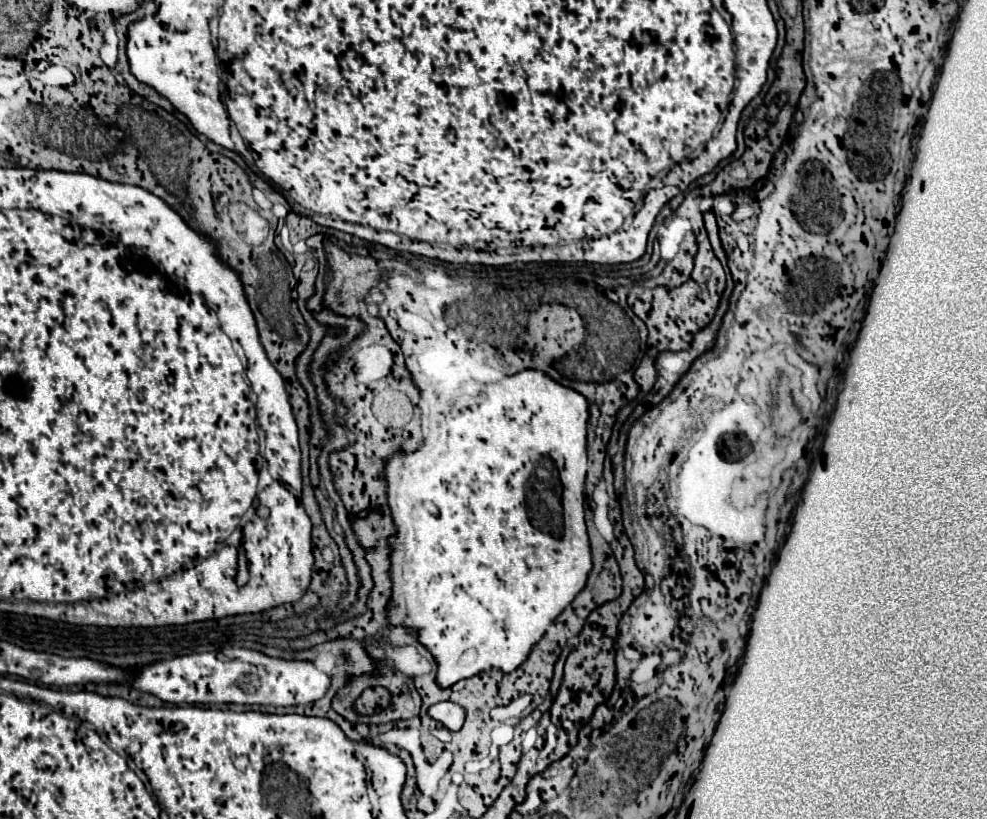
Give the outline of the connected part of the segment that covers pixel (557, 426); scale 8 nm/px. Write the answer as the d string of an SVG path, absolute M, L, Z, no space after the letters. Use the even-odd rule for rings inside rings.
M525 369L515 375L503 377L499 383L489 385L487 391L483 391L483 397L467 399L463 391L457 387L455 393L451 393L449 407L445 413L437 415L439 419L433 419L429 423L427 435L421 443L425 443L425 457L421 461L413 461L393 485L389 485L387 501L391 515L397 517L397 561L403 571L403 595L407 601L407 617L403 621L405 627L415 629L417 641L427 647L437 663L437 675L435 683L441 689L453 687L461 679L475 677L483 671L489 671L491 667L501 669L503 673L511 673L517 667L525 663L529 657L533 645L545 635L545 631L553 625L557 615L573 601L573 597L585 587L587 575L593 567L591 549L589 549L589 537L585 527L585 475L587 475L587 419L589 419L589 403L587 399L553 381L547 373ZM509 383L517 383L517 399L515 391Z

